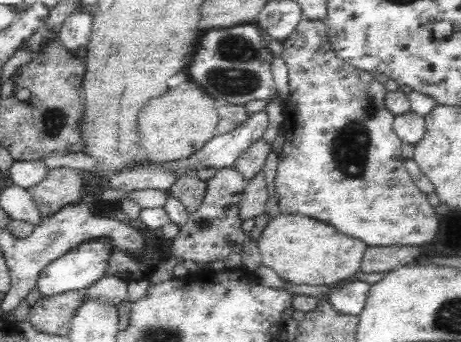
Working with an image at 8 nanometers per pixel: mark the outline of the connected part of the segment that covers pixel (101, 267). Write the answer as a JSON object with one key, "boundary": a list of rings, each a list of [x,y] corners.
{"boundary":[[[105,235],[91,237],[87,243],[79,243],[75,249],[71,249],[69,253],[51,261],[45,269],[41,269],[39,283],[37,283],[41,295],[57,295],[65,291],[87,291],[97,281],[111,275],[111,257],[115,251],[119,249],[113,245],[113,239]]]}

